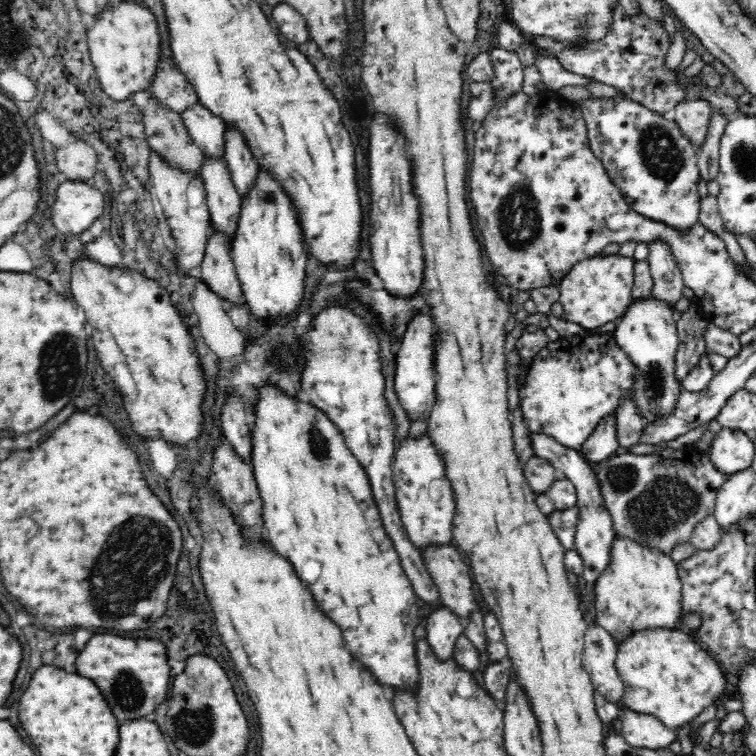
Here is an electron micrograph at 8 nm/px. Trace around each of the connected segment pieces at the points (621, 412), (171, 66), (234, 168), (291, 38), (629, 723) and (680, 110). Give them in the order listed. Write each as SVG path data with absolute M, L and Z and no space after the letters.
M626 390L620 399L620 404L615 412L615 419L616 438L618 439L619 446L629 448L634 446L634 444L639 444L644 425L629 396L629 390Z
M159 59L157 72L149 92L157 102L178 114L195 105L197 94L192 84L182 74L176 62Z
M226 124L224 132L224 161L229 168L232 182L242 197L248 194L248 190L256 182L259 166L248 146L248 141L239 133L232 124Z
M280 3L272 10L273 20L279 36L290 45L305 44L310 39L308 26L300 12L288 3Z
M625 708L620 731L628 744L652 750L663 749L672 744L676 730L664 726L658 718Z
M696 97L686 98L675 106L674 121L695 149L701 149L706 142L711 112L710 102Z

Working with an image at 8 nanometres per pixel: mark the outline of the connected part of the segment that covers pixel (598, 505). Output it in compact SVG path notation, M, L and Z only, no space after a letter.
M530 432L530 441L536 457L548 461L562 478L568 479L576 488L578 502L576 507L578 512L578 526L576 526L574 550L582 557L584 562L581 580L585 580L590 586L608 568L610 564L610 554L612 554L612 541L617 537L614 531L613 521L609 510L605 508L605 503L598 484L598 477L592 471L590 463L577 451L559 442L547 434Z

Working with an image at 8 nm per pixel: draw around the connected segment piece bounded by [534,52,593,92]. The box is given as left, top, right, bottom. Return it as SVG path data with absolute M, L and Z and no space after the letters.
M537 52L534 64L538 68L538 71L540 71L542 82L546 85L547 90L552 90L553 92L565 86L586 87L593 82L590 78L568 72L568 70L562 67L562 64L560 64L560 61L556 57L550 57L543 53Z

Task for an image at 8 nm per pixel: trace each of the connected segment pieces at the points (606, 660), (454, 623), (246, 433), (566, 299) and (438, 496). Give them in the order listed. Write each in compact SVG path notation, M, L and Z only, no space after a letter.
M590 625L585 634L583 669L588 673L595 690L608 702L621 704L626 692L621 676L615 668L617 642L604 628Z
M442 606L428 616L425 633L425 640L436 656L444 662L453 658L456 641L465 634L465 623L448 607Z
M229 396L223 404L221 410L222 430L225 440L233 446L233 451L240 456L246 464L252 464L252 430L251 430L251 411L245 408L245 404L239 396Z
M600 254L574 265L558 285L559 302L563 306L562 318L568 322L576 322L588 331L606 322L616 322L631 304L634 262L633 256Z
M427 432L421 437L406 436L397 446L393 460L393 481L406 535L416 549L422 552L430 544L440 546L451 543L456 496L445 474L443 454L439 454Z

